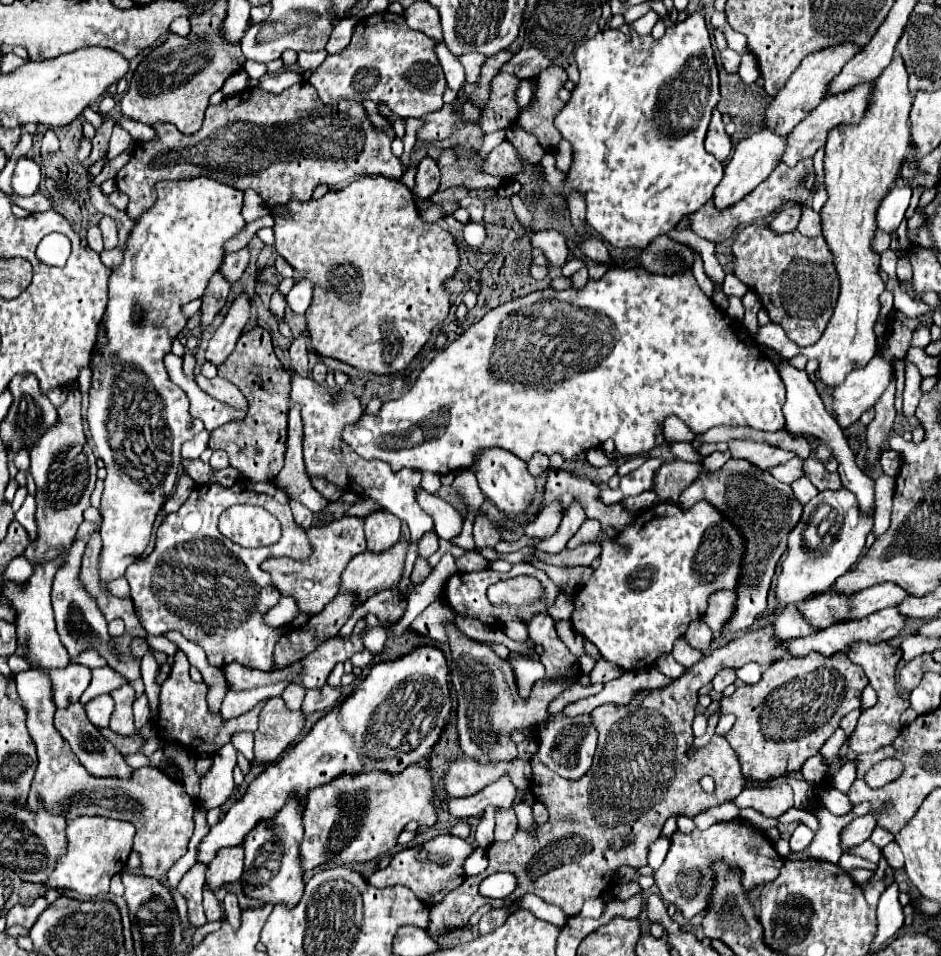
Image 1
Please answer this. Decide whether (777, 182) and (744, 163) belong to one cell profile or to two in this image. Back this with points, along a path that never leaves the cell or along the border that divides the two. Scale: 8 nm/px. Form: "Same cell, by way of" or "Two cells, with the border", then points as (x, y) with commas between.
Two cells, with the border (712, 199), (720, 209), (733, 206), (733, 204), (739, 202), (749, 192), (752, 192), (761, 182), (764, 182), (782, 161)

